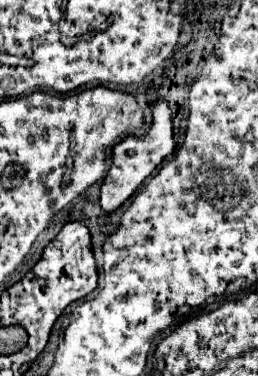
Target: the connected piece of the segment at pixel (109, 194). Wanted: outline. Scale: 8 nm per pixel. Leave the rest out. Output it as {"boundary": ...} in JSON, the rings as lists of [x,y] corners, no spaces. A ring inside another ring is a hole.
{"boundary":[[[164,98],[156,100],[156,104],[152,106],[152,114],[154,114],[154,120],[152,120],[152,126],[146,134],[129,135],[114,148],[114,162],[112,162],[112,168],[110,168],[104,184],[102,184],[102,196],[100,196],[100,206],[106,212],[114,212],[118,206],[122,206],[136,192],[136,188],[146,180],[146,176],[150,176],[152,170],[156,166],[160,166],[160,162],[168,154],[172,154],[176,148],[174,128],[172,128],[172,110]]]}

